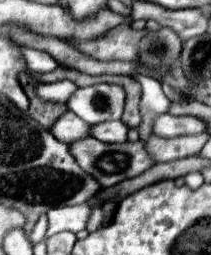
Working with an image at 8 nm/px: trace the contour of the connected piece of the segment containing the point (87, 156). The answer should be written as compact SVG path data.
M83 138L83 140L75 140L75 144L69 144L69 152L75 156L75 160L83 168L83 172L87 172L89 176L95 176L95 180L99 180L101 188L111 188L123 180L139 176L143 170L153 166L153 160L149 158L149 154L145 152L143 146L145 144L141 140L123 142L123 144L105 144L95 138Z

